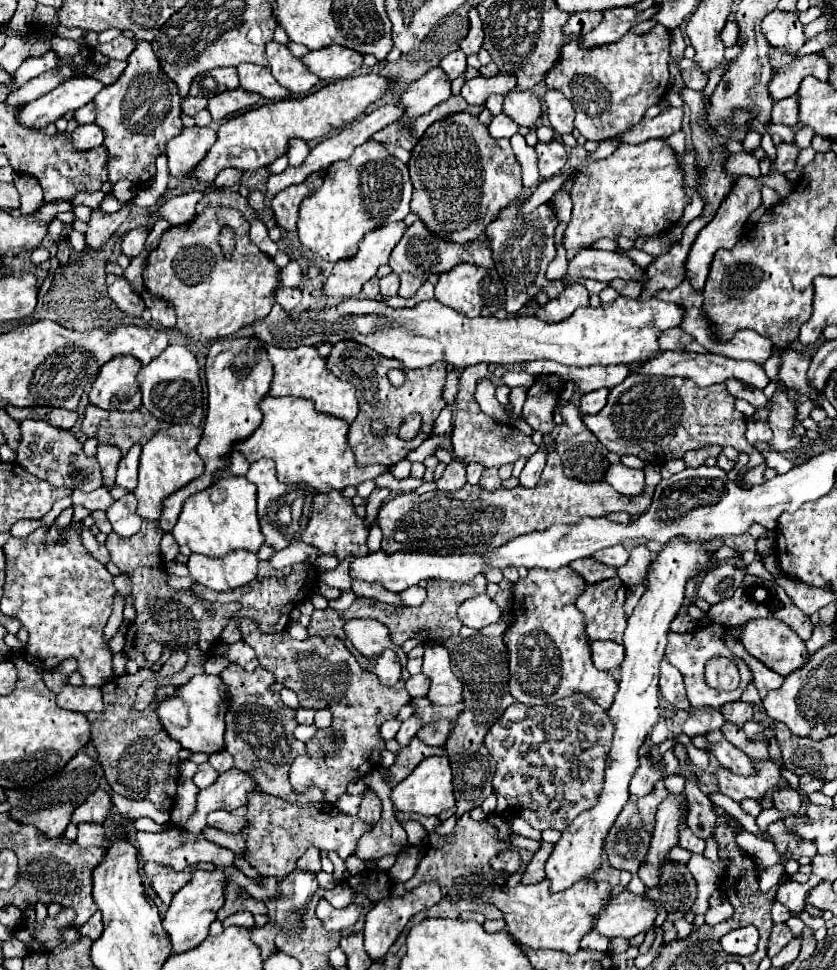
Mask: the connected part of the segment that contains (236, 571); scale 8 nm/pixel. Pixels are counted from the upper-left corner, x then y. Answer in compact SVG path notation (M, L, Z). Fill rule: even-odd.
M237 550L233 554L227 554L225 558L209 558L209 556L201 556L201 554L191 554L187 568L189 568L189 576L193 578L193 582L199 582L215 592L225 592L227 588L241 588L245 584L249 584L255 576L257 576L257 554L249 554L247 550Z

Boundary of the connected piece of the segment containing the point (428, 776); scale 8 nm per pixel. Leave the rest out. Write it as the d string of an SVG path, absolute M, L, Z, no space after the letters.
M429 756L425 758L403 782L399 782L393 792L391 800L395 810L401 812L415 812L423 816L439 816L443 810L455 806L455 796L453 796L453 772L451 772L451 762L447 756Z

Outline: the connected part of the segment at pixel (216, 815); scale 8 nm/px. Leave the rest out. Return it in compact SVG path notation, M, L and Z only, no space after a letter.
M215 810L207 816L207 824L213 828L227 830L227 832L241 832L247 826L247 820L235 816L233 812L227 812L227 810Z

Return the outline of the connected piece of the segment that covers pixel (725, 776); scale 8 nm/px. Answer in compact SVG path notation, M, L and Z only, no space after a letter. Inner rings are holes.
M751 760L755 774L751 776L741 776L735 774L727 768L717 768L713 772L713 778L719 786L719 792L733 798L735 802L741 802L745 798L763 798L769 790L777 788L777 784L781 782L781 770L769 762L769 760Z

